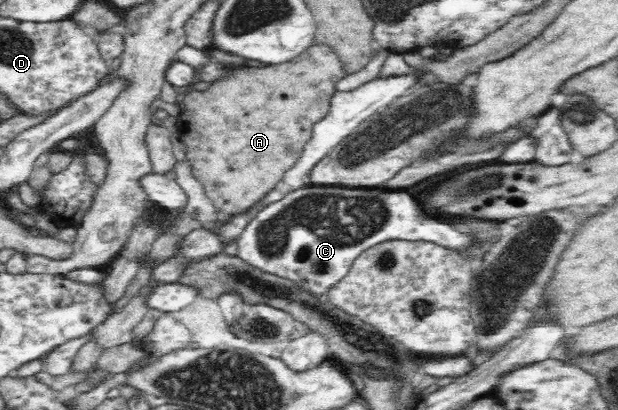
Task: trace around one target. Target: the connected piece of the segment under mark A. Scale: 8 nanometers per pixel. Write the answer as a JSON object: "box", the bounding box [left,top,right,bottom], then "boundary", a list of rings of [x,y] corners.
{"box":[177,53,340,216],"boundary":[[[299,53],[295,58],[290,59],[290,61],[285,61],[281,64],[273,66],[266,65],[264,67],[248,67],[242,65],[238,66],[238,69],[231,69],[231,73],[234,73],[234,77],[226,77],[226,89],[216,89],[216,85],[220,85],[220,83],[216,83],[206,90],[188,92],[184,96],[184,99],[182,99],[183,109],[177,115],[177,126],[178,136],[186,145],[186,157],[194,167],[194,176],[204,186],[208,197],[212,199],[215,205],[214,210],[234,216],[238,215],[238,213],[255,214],[257,211],[254,210],[254,207],[258,207],[258,203],[266,197],[269,191],[274,189],[275,185],[283,178],[284,173],[288,172],[295,164],[298,164],[300,152],[303,150],[306,141],[310,139],[311,125],[317,122],[328,111],[329,97],[336,92],[336,83],[340,79],[328,73],[326,63],[320,63],[318,59],[306,57],[302,53]]]}

